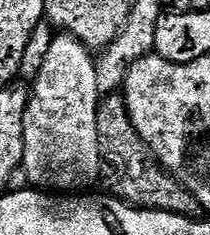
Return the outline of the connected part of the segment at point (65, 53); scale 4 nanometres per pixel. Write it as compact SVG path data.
M57 33L51 42L42 68L32 82L26 115L23 119L23 160L29 185L40 190L76 192L100 178L102 156L98 140L97 112L102 98L98 90L96 60L91 49L76 36Z

